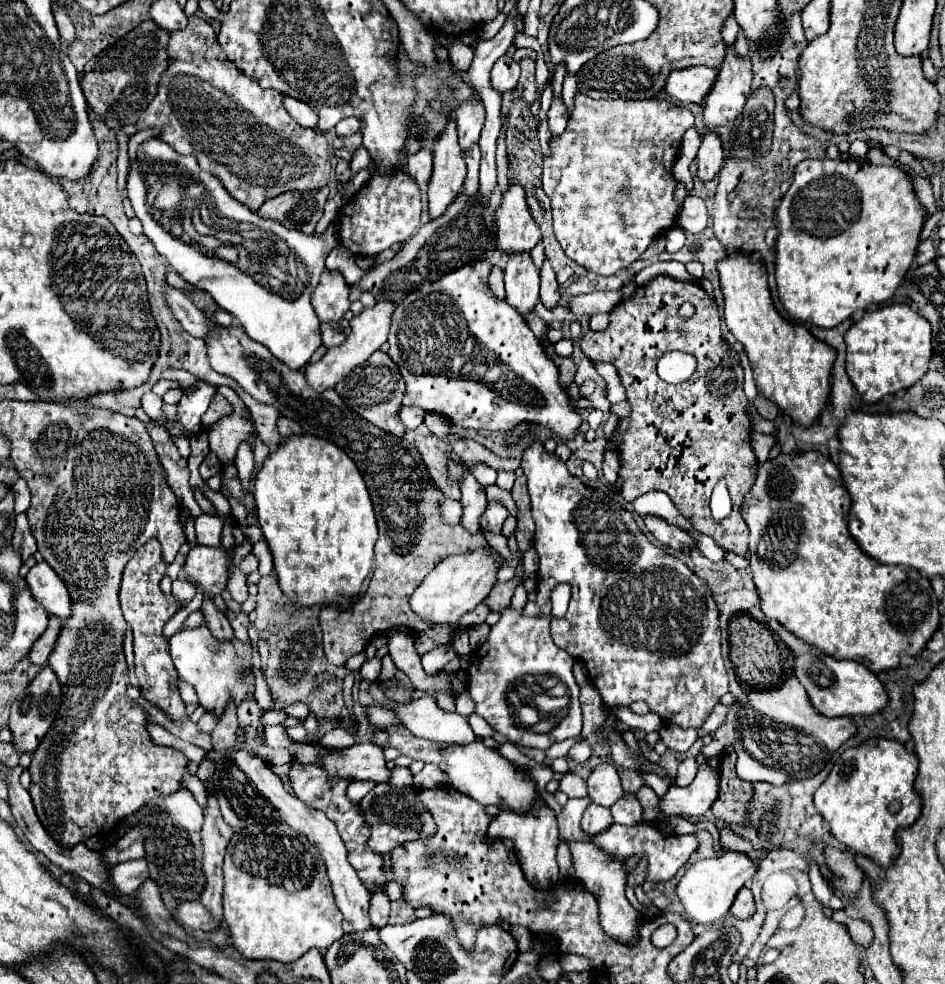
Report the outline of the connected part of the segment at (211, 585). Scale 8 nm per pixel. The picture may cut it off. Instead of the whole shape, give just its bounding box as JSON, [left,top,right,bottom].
[186,545,228,595]

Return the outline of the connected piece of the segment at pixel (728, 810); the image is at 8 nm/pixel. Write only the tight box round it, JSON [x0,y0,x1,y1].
[712,747,752,823]

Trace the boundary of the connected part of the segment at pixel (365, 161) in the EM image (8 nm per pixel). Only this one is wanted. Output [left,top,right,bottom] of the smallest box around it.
[350,147,370,179]

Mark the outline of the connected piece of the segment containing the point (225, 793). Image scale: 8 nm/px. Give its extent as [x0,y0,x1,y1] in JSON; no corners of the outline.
[214,751,372,933]

